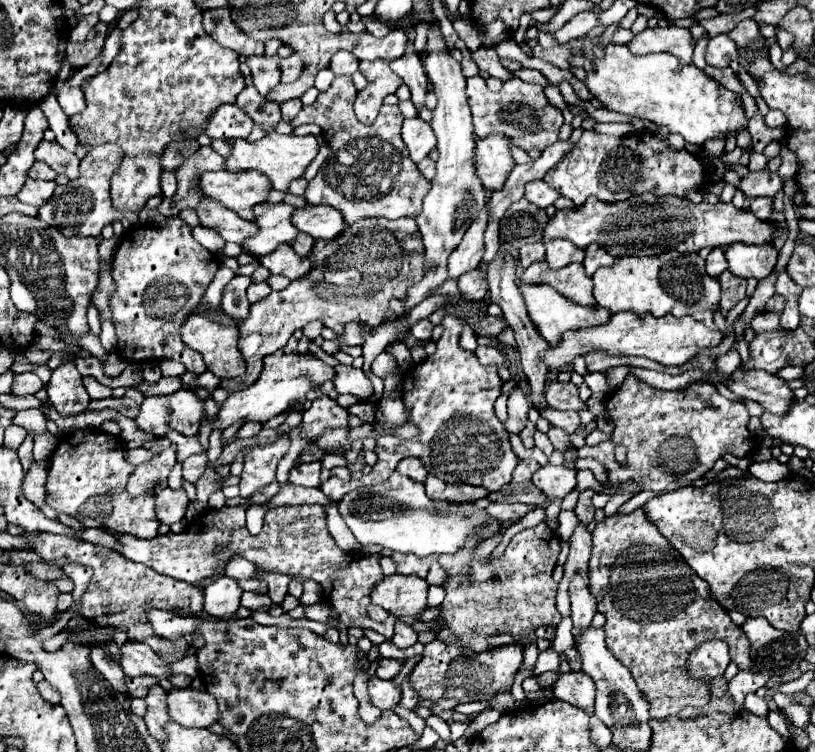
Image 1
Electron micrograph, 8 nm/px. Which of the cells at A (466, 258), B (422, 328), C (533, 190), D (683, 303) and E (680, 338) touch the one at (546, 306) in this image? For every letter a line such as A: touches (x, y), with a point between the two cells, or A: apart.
A: apart
B: apart
C: apart
D: touches (604, 307)
E: touches (579, 330)

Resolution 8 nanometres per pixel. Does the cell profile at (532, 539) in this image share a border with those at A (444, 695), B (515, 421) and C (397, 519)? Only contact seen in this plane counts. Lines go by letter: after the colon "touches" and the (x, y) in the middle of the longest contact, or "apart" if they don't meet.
A: touches (456, 644)
B: apart
C: touches (455, 551)

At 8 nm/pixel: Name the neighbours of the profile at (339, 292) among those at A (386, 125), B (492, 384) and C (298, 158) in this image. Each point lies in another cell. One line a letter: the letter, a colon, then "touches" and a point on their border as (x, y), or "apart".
A: touches (383, 217)
B: apart
C: apart

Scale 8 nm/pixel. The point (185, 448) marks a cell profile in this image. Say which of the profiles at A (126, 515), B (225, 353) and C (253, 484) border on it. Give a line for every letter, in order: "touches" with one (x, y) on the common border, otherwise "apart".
A: apart
B: apart
C: apart

